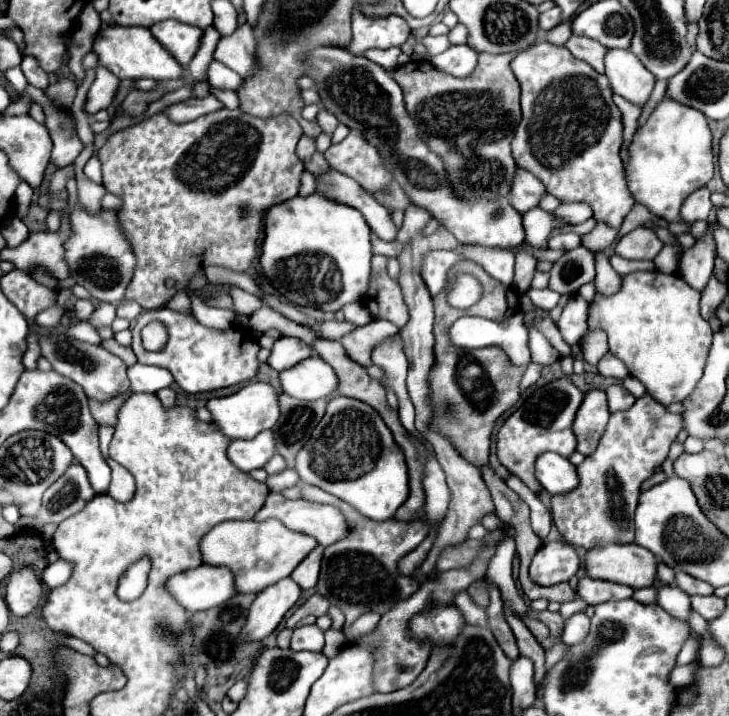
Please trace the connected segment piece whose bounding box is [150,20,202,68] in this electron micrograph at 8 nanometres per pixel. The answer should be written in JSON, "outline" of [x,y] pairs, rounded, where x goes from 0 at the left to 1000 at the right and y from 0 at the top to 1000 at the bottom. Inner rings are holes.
{"outline":[[[228,28],[228,31],[209,34],[206,45],[211,47],[214,56],[219,56],[222,64],[228,64],[228,70],[252,95],[266,81],[272,64],[274,64],[274,53],[277,53],[277,42],[274,39],[258,36],[252,31],[241,31],[241,28]]]}

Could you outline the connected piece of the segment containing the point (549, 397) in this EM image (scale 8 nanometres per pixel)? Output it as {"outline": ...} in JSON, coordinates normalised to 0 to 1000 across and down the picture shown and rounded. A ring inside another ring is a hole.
{"outline":[[[774,525],[733,545],[724,556],[730,559],[722,559],[683,601],[680,637],[702,662],[708,662],[719,676],[724,676],[733,690],[738,690],[743,679],[733,676],[733,645],[746,631],[765,631],[768,637],[782,637],[790,628],[785,589],[801,559],[801,547],[779,525]]]}

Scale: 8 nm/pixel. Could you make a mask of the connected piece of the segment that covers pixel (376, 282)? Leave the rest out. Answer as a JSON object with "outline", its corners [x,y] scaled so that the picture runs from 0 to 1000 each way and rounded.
{"outline":[[[513,358],[510,360],[510,388],[508,388],[508,405],[499,413],[499,425],[508,430],[510,441],[535,447],[546,458],[551,458],[560,450],[560,427],[554,425],[549,399],[532,388],[529,383],[529,358]]]}

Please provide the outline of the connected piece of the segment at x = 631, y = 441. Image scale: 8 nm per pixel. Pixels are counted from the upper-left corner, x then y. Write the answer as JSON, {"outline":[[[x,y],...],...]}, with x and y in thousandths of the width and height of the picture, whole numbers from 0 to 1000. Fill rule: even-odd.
{"outline":[[[883,550],[872,559],[864,573],[842,575],[837,581],[834,598],[823,612],[815,634],[809,634],[796,651],[796,679],[782,690],[757,693],[757,726],[774,757],[790,765],[815,768],[818,763],[834,760],[867,760],[870,757],[870,712],[878,693],[878,679],[889,670],[903,651],[916,637],[919,620],[927,615],[938,587],[933,578],[922,578],[900,561],[894,553]],[[840,679],[853,679],[853,723],[842,723]]]}

